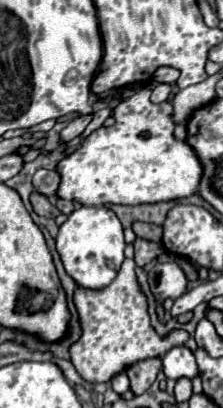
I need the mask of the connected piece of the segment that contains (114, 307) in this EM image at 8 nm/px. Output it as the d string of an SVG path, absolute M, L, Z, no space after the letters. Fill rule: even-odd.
M125 258L112 285L98 291L78 285L74 291L74 305L78 309L82 337L70 345L70 357L80 377L88 383L108 383L114 375L126 371L130 365L142 359L162 357L172 347L184 345L190 339L188 331L184 329L172 329L166 337L154 331L148 315L148 299L138 285L134 269L134 259Z

